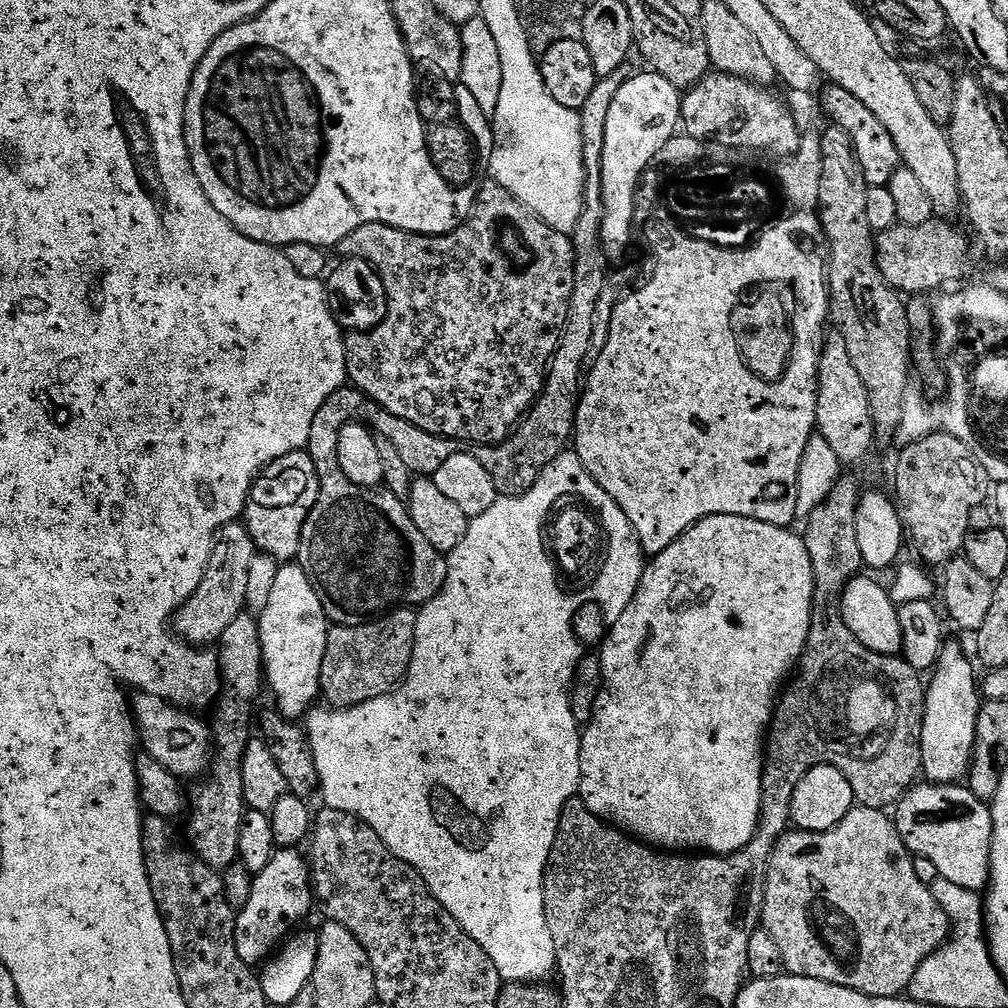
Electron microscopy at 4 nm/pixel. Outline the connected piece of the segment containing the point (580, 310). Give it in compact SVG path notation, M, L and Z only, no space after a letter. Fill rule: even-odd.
M625 66L614 70L614 74L599 77L594 86L594 91L590 93L590 98L586 98L586 106L582 106L578 110L580 121L582 122L584 169L588 175L588 180L584 183L584 209L576 223L575 232L571 233L570 236L572 249L576 257L574 258L574 290L572 291L570 306L568 307L568 321L564 327L564 333L560 335L560 345L557 346L556 354L552 357L548 375L544 381L544 391L534 401L532 409L528 411L528 415L516 425L512 435L502 441L501 444L480 446L474 452L474 455L482 462L482 466L486 466L486 470L492 475L492 481L497 493L502 496L520 496L524 492L528 492L530 486L534 486L534 482L538 482L542 470L546 470L546 466L550 466L550 462L554 462L554 458L558 458L558 454L565 451L574 440L576 406L582 391L582 381L586 376L587 351L590 347L590 340L594 336L595 306L598 305L598 298L601 297L602 288L610 272L610 261L607 254L604 253L604 244L600 240L602 218L604 217L600 163L602 162L602 146L606 146L606 117L610 111L610 102L614 102L614 98L618 95L618 90L622 90L624 83L633 74L633 69Z

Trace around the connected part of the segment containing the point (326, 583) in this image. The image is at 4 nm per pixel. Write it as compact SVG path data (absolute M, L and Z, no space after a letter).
M355 386L342 387L334 394L330 394L326 402L322 402L322 410L314 414L314 423L310 425L310 438L306 449L318 474L320 493L318 502L314 502L304 523L298 563L310 578L318 594L318 602L322 602L322 610L336 608L336 612L331 612L328 616L329 621L336 626L368 622L401 606L429 604L442 590L448 573L447 555L434 550L434 546L426 542L422 530L418 530L418 526L412 524L405 501L387 490L360 488L354 482L350 482L346 474L342 474L342 465L338 462L338 434L342 426L353 422L367 422L377 436L384 436L390 442L394 442L398 454L402 454L402 462L406 462L406 466L414 474L434 473L438 466L442 466L442 462L446 462L446 458L464 450L463 441L435 436L414 426L414 422L406 422L406 418L390 414L372 403Z

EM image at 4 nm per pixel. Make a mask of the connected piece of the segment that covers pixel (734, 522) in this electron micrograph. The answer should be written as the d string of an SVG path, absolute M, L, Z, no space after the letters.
M708 516L683 532L670 547L662 550L662 554L651 557L638 590L625 603L629 604L620 608L619 618L611 621L609 628L612 629L604 645L598 649L602 666L600 693L580 738L578 798L590 814L657 850L699 850L704 854L728 856L731 852L742 850L754 839L760 826L766 733L776 701L799 665L800 655L808 641L816 589L810 550L806 550L803 535L792 531L796 530L770 526L770 522L758 522L754 518Z

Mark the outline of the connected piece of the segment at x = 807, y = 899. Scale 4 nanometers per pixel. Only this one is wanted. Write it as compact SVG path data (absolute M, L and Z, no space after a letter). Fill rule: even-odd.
M854 806L830 830L792 830L781 836L764 878L762 928L778 942L785 973L818 978L874 998L907 993L918 966L950 939L946 910L938 906L931 887L918 878L912 857L898 834L895 819L878 808Z

